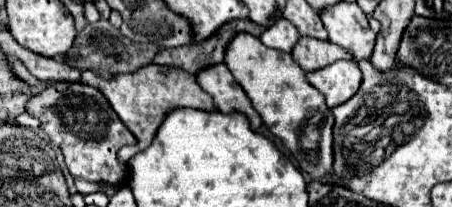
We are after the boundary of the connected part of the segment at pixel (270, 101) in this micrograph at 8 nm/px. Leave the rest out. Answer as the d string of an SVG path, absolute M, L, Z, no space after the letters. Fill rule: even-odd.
M238 33L234 41L230 41L230 47L226 47L226 65L232 71L234 79L242 85L246 95L250 97L254 109L260 113L264 125L284 141L284 145L294 153L298 167L310 175L312 181L320 179L330 171L332 167L332 123L334 117L328 113L330 109L324 103L324 97L318 89L314 89L306 77L304 71L294 63L292 55L286 55L284 51L274 51L262 41L250 33ZM304 127L316 127L320 139L318 149L304 151L300 149L300 137L304 133Z

